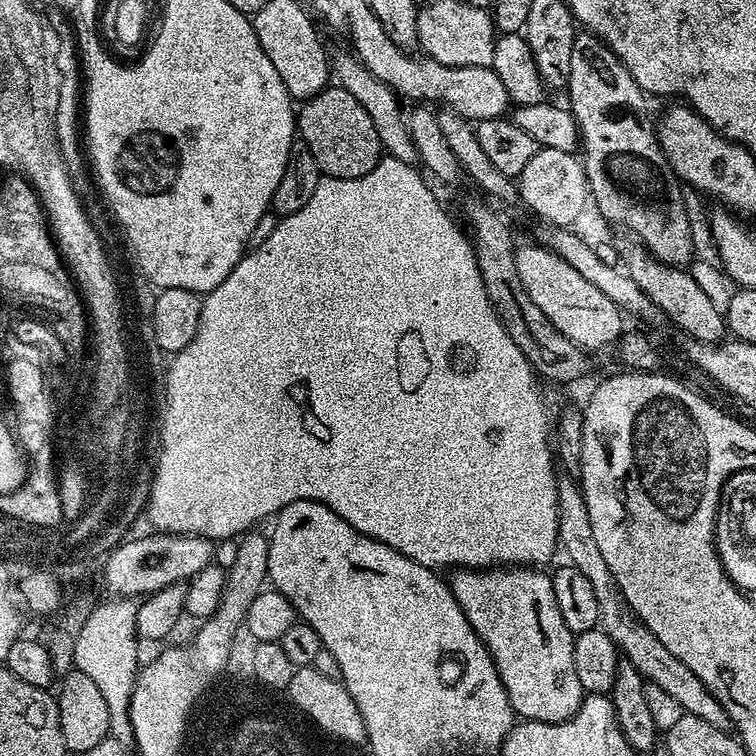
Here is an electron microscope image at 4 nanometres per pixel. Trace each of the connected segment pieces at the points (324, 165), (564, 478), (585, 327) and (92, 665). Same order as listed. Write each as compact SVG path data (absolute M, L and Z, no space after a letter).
M329 86L321 90L314 98L303 101L298 108L298 136L310 154L314 154L314 162L318 166L320 173L334 178L362 178L374 170L376 163L382 158L382 149L378 130L374 130L374 122L370 122L370 114L350 94L350 90L339 86Z
M560 474L556 477L556 493L558 494L558 534L562 552L565 552L567 563L573 564L586 578L590 578L590 586L594 586L594 595L598 597L599 627L614 642L623 659L628 660L641 673L648 684L658 686L682 706L685 714L694 718L702 718L702 722L710 722L710 726L718 726L718 730L732 732L732 719L726 714L724 704L709 690L686 666L686 662L678 662L662 642L648 627L637 620L631 611L626 610L624 597L616 585L614 574L610 574L610 566L606 566L606 558L602 558L602 550L598 550L598 541L594 538L594 530L590 526L590 514L586 514L584 495L580 493L579 483L571 475Z
M528 244L516 250L518 278L522 278L522 290L530 294L530 302L534 302L534 306L546 314L549 322L578 347L585 350L608 348L611 344L613 347L622 335L622 313L618 305L610 302L610 298L606 298L598 286L586 282L586 278L582 278L582 274L578 274L570 262L566 262L547 246L539 247Z
M108 598L97 610L89 611L85 618L83 632L78 635L74 645L75 671L86 674L98 686L102 698L106 698L106 710L110 710L108 735L131 749L135 745L134 730L130 722L130 702L136 685L138 669L142 659L136 653L138 637L136 634L137 605L128 598Z

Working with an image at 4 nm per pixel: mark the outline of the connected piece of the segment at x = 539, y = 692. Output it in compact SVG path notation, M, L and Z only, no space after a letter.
M512 566L507 570L456 570L451 573L450 587L470 626L474 626L480 641L488 647L513 713L521 721L537 720L547 724L561 724L573 716L586 693L582 682L578 682L578 674L574 674L574 633L562 622L551 575L528 566Z

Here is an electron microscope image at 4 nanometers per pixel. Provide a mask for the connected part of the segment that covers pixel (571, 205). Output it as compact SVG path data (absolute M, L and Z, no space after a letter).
M537 147L534 158L526 162L526 170L522 170L518 177L519 199L522 204L529 208L536 216L544 219L543 223L548 226L567 228L575 225L575 220L584 212L584 207L589 207L590 193L588 179L584 173L583 163L573 153L566 150L550 150L549 148Z

